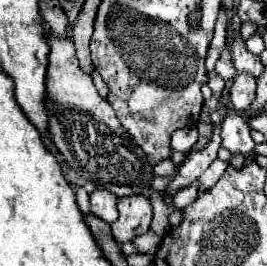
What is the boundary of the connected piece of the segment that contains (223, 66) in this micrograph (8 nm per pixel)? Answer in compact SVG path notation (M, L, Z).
M226 41L226 47L224 47L224 51L220 55L220 59L218 59L216 63L216 73L222 77L222 79L232 79L234 75L236 75L236 69L234 69L234 65L232 63L232 51L230 51L230 43L232 41Z

